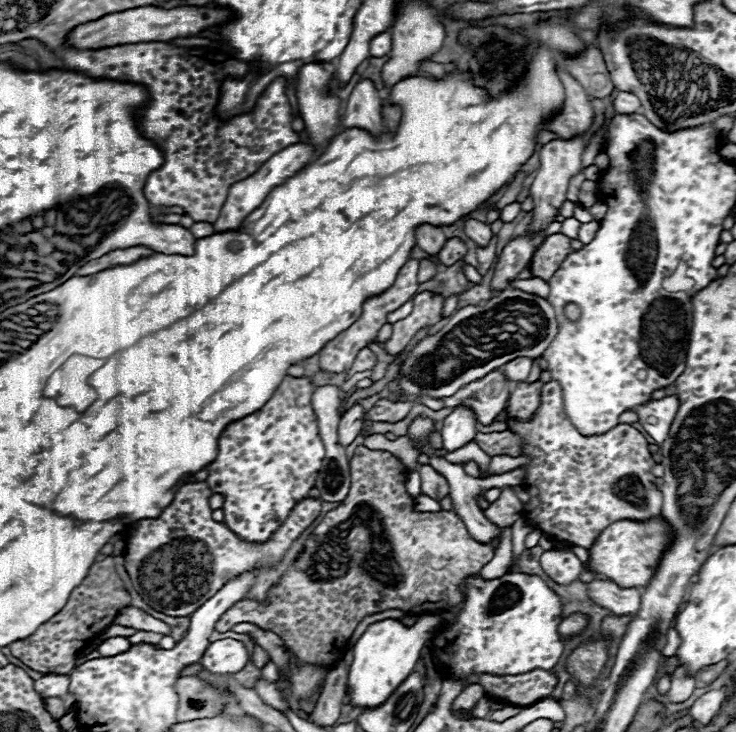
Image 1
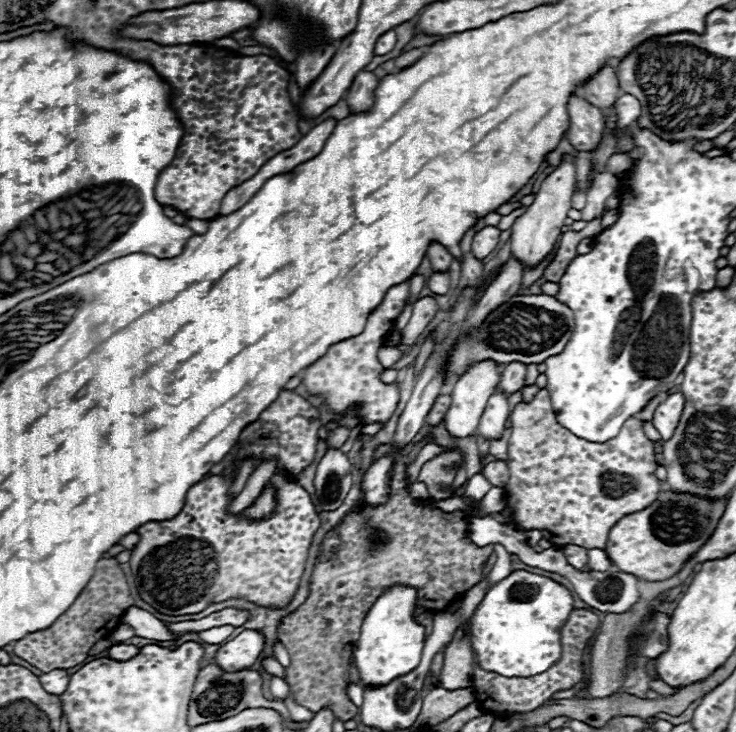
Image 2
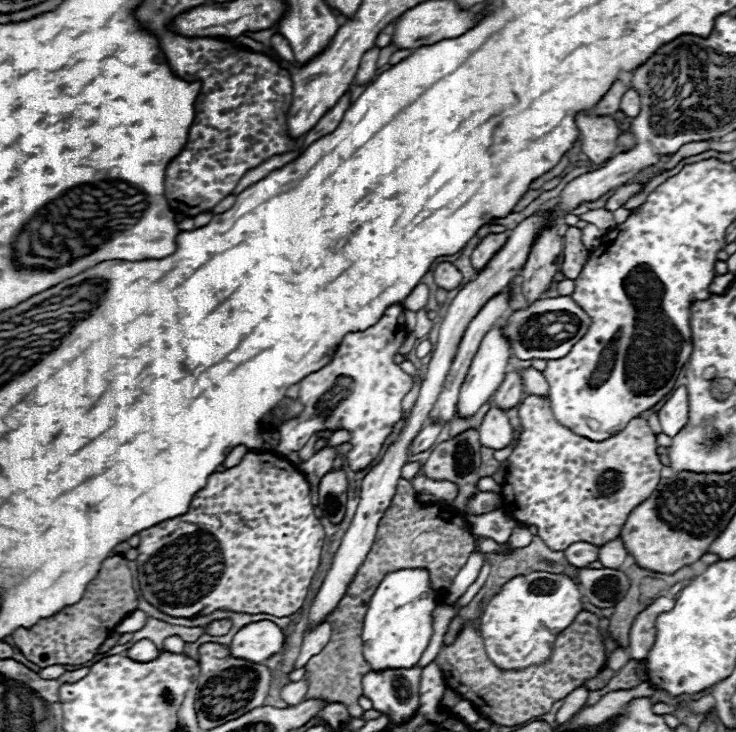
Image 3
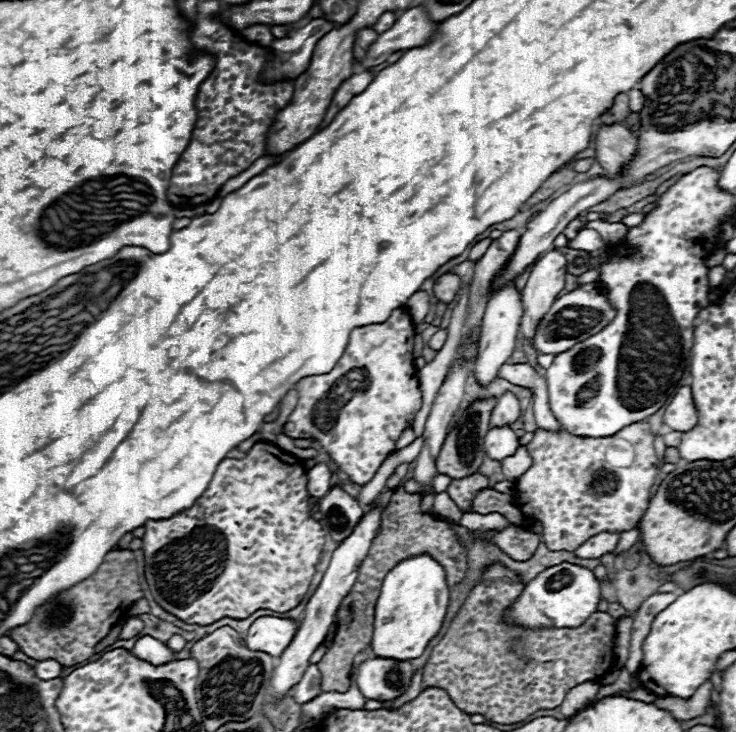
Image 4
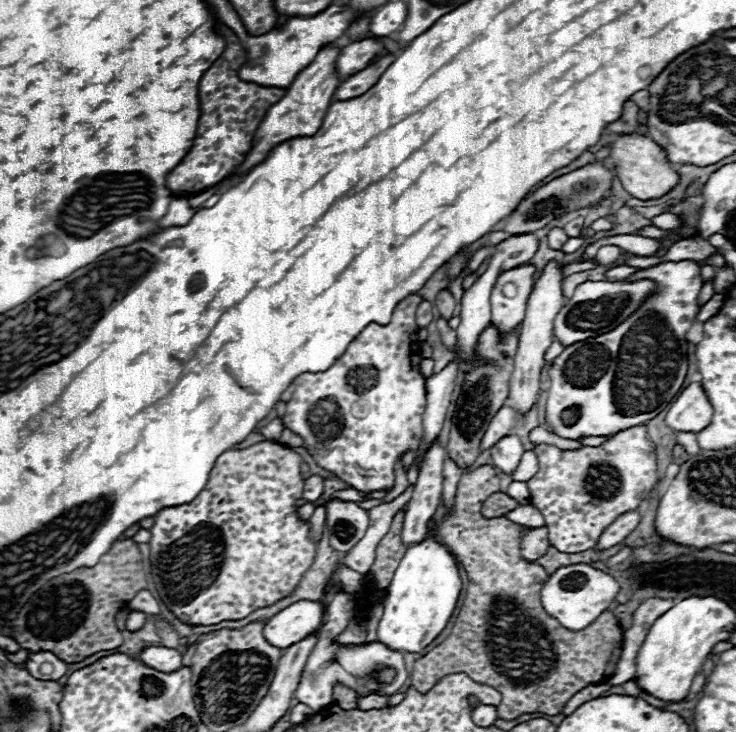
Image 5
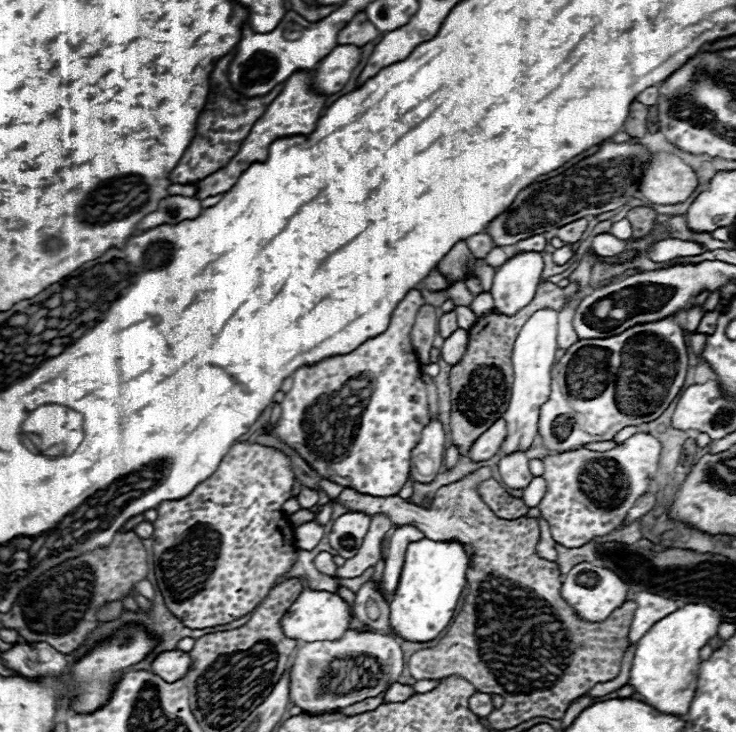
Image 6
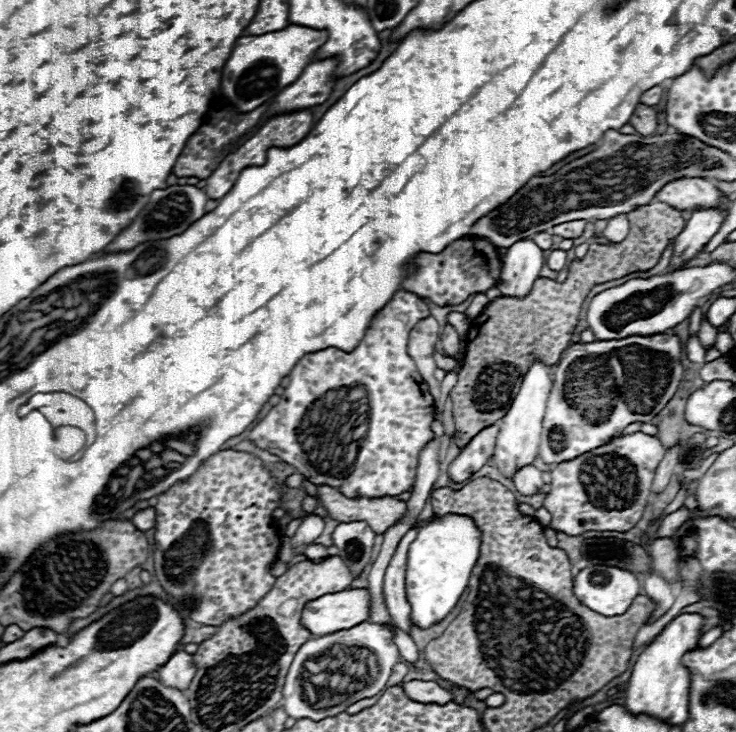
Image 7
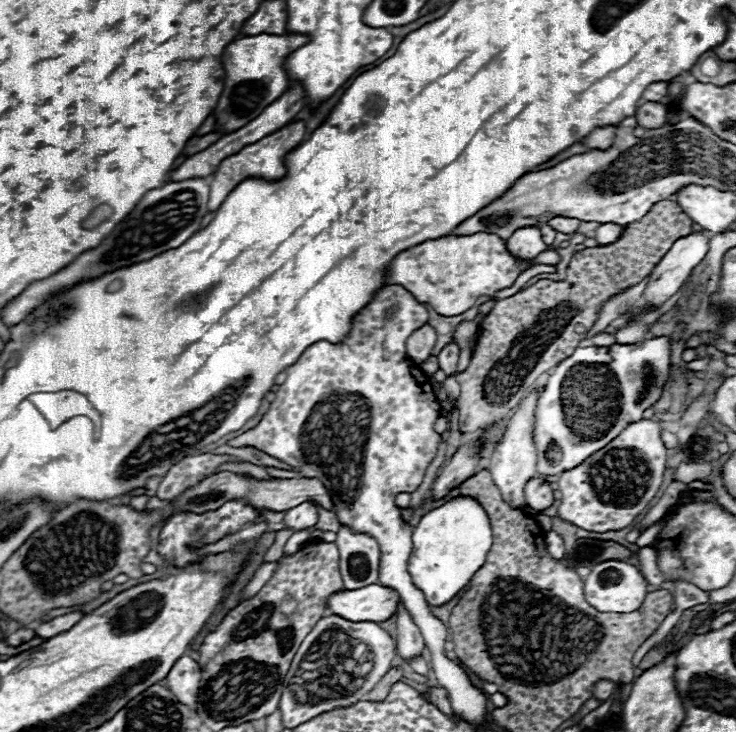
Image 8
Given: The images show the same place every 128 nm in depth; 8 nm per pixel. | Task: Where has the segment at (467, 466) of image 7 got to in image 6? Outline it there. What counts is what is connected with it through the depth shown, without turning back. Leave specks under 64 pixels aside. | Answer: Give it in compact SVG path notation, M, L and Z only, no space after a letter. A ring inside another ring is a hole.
M500 418L496 424L492 424L492 428L488 428L488 432L478 436L478 440L468 450L468 458L472 462L482 462L492 458L498 452L504 438L506 438L506 422Z

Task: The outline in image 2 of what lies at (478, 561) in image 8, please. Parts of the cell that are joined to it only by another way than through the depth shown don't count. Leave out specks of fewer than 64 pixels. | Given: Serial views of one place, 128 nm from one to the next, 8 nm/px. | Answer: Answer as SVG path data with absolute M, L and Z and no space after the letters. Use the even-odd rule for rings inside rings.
M392 586L372 604L368 616L364 618L360 638L356 642L356 666L360 676L370 686L388 684L396 676L408 674L420 664L422 648L426 640L424 626L414 620L418 590L412 586Z

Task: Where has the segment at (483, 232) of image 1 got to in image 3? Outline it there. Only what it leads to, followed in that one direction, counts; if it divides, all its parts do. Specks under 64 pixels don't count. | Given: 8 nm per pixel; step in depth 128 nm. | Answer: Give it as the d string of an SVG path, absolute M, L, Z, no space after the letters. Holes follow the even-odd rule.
M508 232L486 236L486 238L476 246L476 250L472 252L472 258L470 258L470 260L472 260L474 270L476 270L476 272L484 270L486 264L492 260L492 256L506 244L506 240L508 240Z

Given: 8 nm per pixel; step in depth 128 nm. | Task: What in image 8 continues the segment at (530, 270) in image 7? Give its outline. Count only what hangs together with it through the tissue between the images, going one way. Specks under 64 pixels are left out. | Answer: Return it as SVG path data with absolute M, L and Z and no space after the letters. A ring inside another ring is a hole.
M518 228L508 238L508 250L518 258L536 258L548 246L542 240L540 228Z

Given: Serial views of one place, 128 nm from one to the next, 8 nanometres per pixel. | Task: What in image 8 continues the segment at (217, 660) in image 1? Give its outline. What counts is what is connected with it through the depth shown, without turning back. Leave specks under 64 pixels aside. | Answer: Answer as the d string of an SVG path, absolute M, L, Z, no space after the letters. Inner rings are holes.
M370 584L356 590L332 594L328 600L328 614L338 614L346 620L384 622L398 610L400 594L394 588Z

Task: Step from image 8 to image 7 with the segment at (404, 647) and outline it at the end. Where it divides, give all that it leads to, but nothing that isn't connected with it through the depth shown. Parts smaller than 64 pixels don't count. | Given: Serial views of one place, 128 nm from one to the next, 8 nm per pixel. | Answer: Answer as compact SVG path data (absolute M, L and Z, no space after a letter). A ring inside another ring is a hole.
M416 528L408 530L404 534L404 538L400 540L398 544L398 550L396 554L392 556L390 560L390 566L386 570L386 576L384 576L384 602L386 602L386 608L388 608L388 614L394 622L396 628L404 630L406 634L410 634L410 630L414 628L412 626L412 620L410 620L410 614L412 614L412 608L408 604L408 598L406 598L406 588L404 588L404 570L406 570L406 552L408 552L408 544L416 538Z

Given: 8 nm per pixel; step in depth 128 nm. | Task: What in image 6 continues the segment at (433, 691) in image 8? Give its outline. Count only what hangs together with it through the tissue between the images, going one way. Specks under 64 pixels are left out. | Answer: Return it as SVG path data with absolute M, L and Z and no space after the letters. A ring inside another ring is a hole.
M396 682L396 684L392 684L392 686L390 686L390 690L386 692L384 702L404 702L404 700L408 700L408 698L410 698L410 696L414 696L414 694L416 694L416 690L414 690L412 686Z

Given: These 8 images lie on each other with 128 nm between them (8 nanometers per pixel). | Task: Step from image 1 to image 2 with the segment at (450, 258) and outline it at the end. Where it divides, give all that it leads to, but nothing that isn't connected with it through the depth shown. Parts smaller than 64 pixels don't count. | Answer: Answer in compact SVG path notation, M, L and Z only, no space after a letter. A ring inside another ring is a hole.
M444 272L444 274L432 274L432 278L428 280L428 288L434 294L446 294L450 290L450 276L448 276L448 272Z

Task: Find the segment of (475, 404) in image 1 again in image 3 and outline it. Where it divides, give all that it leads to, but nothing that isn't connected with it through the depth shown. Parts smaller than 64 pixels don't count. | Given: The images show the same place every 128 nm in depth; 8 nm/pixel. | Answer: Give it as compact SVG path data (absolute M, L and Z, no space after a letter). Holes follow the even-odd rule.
M490 408L480 424L480 444L492 450L502 450L510 444L514 428L508 422L508 416L500 408ZM426 424L426 426L418 432L418 436L412 440L412 444L410 444L410 454L418 454L418 452L428 450L428 448L434 444L434 440L438 438L440 430L442 430L440 424Z

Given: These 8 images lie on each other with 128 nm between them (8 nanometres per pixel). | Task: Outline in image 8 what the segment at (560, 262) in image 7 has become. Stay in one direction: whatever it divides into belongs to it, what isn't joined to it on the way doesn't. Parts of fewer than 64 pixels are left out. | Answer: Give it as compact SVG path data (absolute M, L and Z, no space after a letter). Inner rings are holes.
M476 232L472 236L446 236L438 240L426 240L408 250L402 250L390 264L388 284L404 286L418 302L428 304L442 316L456 316L474 306L480 296L494 296L498 290L510 288L520 272L532 264L556 266L560 256L556 250L544 250L534 262L518 260L510 254L506 240L486 232Z

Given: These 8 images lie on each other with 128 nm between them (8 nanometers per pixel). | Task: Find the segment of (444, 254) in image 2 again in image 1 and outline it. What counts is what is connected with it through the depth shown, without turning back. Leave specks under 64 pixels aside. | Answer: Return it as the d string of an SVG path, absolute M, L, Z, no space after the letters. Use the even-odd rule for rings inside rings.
M424 224L424 226L420 226L416 230L416 242L424 252L428 252L430 256L436 256L444 248L446 236L444 236L444 232L440 228Z

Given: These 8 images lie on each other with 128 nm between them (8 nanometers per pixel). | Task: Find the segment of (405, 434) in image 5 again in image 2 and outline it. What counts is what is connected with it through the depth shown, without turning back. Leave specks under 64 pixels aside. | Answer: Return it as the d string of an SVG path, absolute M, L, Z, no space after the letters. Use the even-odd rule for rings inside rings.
M408 282L390 288L382 304L368 316L362 334L330 346L326 356L322 356L318 362L314 362L304 370L302 382L306 386L306 392L322 398L322 404L338 416L344 416L346 410L354 410L358 424L380 422L384 426L398 406L400 386L396 382L384 384L380 380L380 376L384 374L384 366L378 360L378 350L384 346L384 338L394 328L394 320L400 316L406 298L408 298ZM268 460L266 464L262 464L258 470L254 470L254 474L248 478L246 488L236 496L236 500L230 504L230 512L240 512L244 508L248 508L262 492L264 484L268 482L268 478L272 476L276 466L276 460Z

